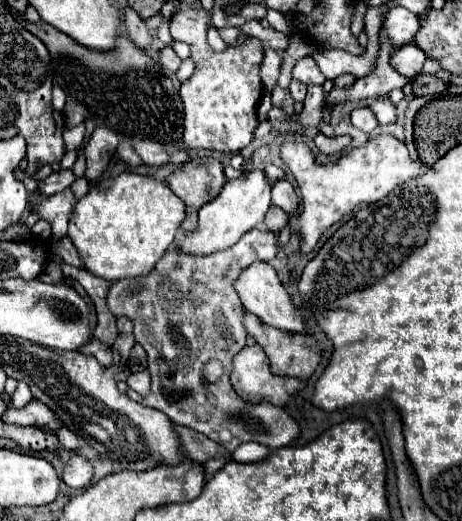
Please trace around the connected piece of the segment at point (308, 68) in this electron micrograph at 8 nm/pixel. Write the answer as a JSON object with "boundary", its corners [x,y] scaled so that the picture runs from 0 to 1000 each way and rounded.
{"boundary":[[[654,109],[654,113],[636,125],[632,144],[636,144],[636,152],[645,152],[645,155],[654,155],[654,159],[662,159],[662,163],[671,163],[671,159],[697,163],[701,152],[706,152],[706,148],[693,140],[693,132],[688,132],[688,125],[684,125],[684,117],[680,117],[675,109]]]}

